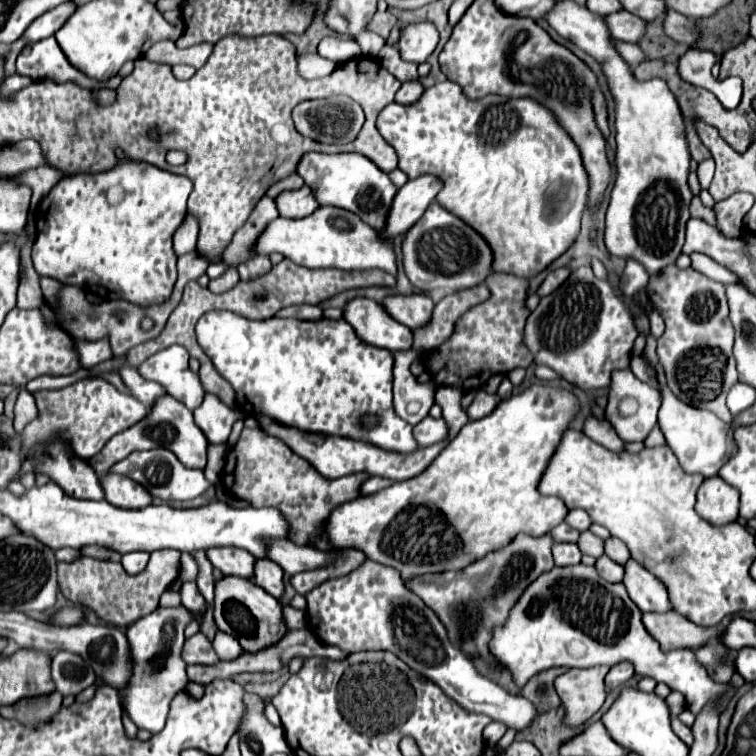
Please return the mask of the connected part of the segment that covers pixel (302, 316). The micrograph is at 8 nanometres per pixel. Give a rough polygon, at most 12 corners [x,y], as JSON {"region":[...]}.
{"region":[[309,304],[283,308],[275,316],[319,320],[319,306]]}

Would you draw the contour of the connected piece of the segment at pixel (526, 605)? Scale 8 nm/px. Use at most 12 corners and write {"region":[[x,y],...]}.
{"region":[[593,566],[541,574],[491,652],[519,690],[553,666],[665,682],[699,714],[727,684],[661,652],[623,584]]}

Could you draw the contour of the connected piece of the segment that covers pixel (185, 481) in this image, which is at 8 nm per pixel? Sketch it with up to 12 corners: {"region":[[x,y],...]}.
{"region":[[171,450],[131,452],[111,472],[151,496],[191,500],[209,482]]}

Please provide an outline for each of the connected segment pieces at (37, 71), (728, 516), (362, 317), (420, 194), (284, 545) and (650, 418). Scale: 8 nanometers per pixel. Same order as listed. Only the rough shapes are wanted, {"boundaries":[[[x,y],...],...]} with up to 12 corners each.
{"boundaries":[[[57,40],[31,42],[17,56],[17,72],[33,80],[117,88],[75,70]],[[705,478],[697,514],[713,526],[737,520],[739,492]],[[369,298],[345,304],[343,318],[373,346],[409,350],[413,334]],[[419,176],[399,188],[379,238],[405,234],[443,182]],[[271,542],[267,558],[291,576],[333,562],[309,546]],[[631,370],[611,376],[607,418],[621,440],[657,426],[659,390]]]}

